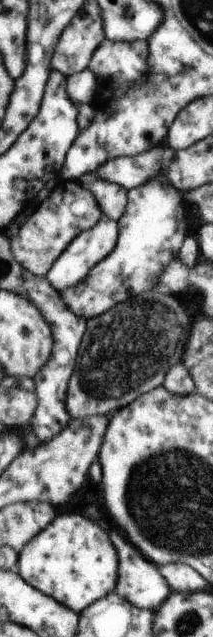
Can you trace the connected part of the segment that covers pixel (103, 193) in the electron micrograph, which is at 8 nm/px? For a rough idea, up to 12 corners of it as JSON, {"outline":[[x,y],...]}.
{"outline":[[95,172],[76,185],[93,194],[103,215],[119,221],[128,202],[127,188]]}

